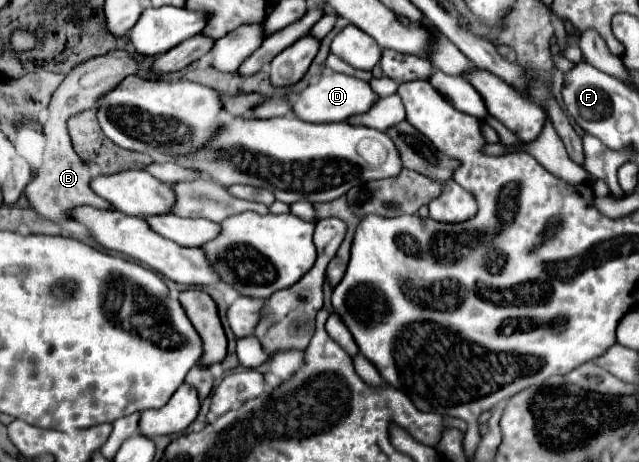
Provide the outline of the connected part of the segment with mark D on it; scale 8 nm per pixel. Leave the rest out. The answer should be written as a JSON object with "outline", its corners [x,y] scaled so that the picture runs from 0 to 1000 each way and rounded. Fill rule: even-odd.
{"outline":[[[507,158],[495,180],[482,184],[469,201],[466,219],[460,219],[457,227],[457,240],[460,249],[466,249],[466,258],[482,266],[520,266],[520,262],[541,262],[554,249],[576,245],[585,219],[592,219],[592,206],[579,188],[579,180],[538,158]]]}

